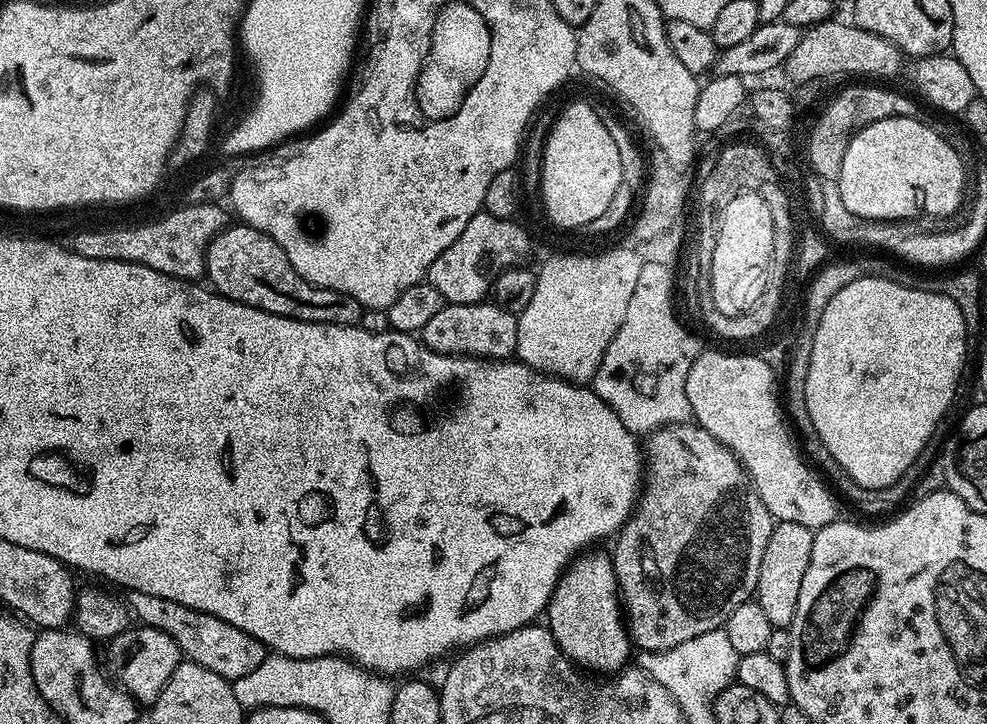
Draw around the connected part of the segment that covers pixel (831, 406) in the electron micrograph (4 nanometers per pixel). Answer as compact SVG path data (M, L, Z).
M862 274L850 286L842 286L834 298L822 310L822 318L818 330L814 333L813 350L810 353L810 370L806 374L806 410L810 414L810 422L824 444L825 453L830 457L831 463L836 464L858 486L863 488L885 488L890 486L901 476L911 463L918 458L922 448L934 434L934 428L940 420L949 415L948 407L956 396L956 387L960 384L960 375L964 372L964 363L968 360L968 339L970 333L966 322L962 318L962 310L950 298L937 292L928 292L925 288L917 288L899 284L896 280L887 280L884 276L868 276Z

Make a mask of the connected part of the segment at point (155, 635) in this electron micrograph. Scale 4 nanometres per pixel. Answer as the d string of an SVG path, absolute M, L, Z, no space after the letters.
M129 626L122 634L107 641L106 648L106 668L111 679L131 694L140 706L151 706L156 703L158 694L162 694L166 682L170 682L170 674L174 674L174 670L182 663L178 642L174 642L170 634L162 634L162 630L157 628Z

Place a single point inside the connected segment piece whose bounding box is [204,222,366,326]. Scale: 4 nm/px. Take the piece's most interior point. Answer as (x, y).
(244, 264)

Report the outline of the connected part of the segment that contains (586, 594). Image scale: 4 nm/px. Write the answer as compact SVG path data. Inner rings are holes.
M600 550L577 556L560 575L546 609L546 627L573 665L596 674L616 674L629 663L628 655L634 652L634 645L626 627L612 557L607 551L596 551Z

